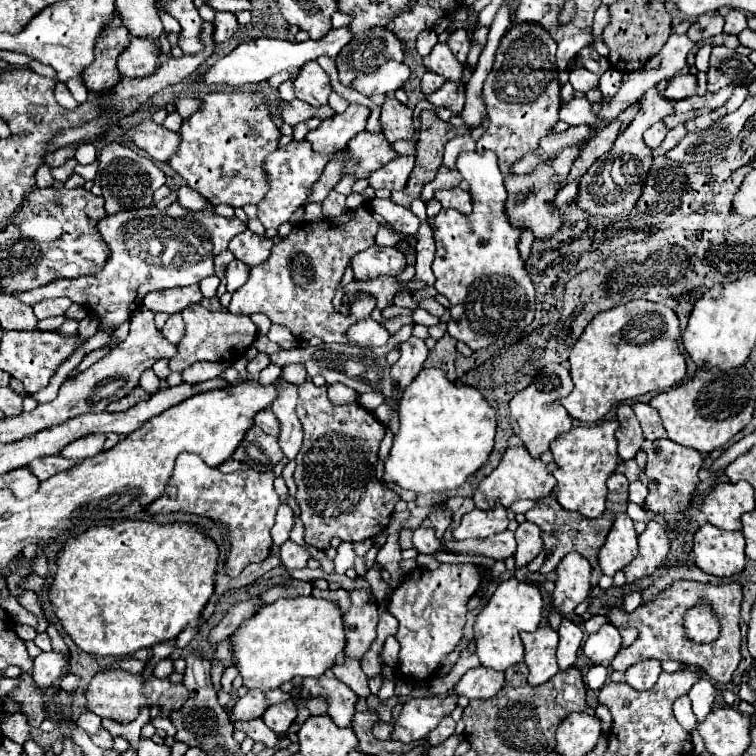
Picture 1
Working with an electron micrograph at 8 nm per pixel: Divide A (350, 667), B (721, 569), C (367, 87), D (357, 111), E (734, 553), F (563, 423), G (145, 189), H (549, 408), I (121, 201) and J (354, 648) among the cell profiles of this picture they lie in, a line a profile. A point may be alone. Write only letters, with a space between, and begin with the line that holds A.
A
B E
C
D
F H
G I
J

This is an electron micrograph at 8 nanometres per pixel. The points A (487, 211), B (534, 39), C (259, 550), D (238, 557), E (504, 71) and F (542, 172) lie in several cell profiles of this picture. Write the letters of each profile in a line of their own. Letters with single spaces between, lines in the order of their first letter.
A
B E
C D
F

